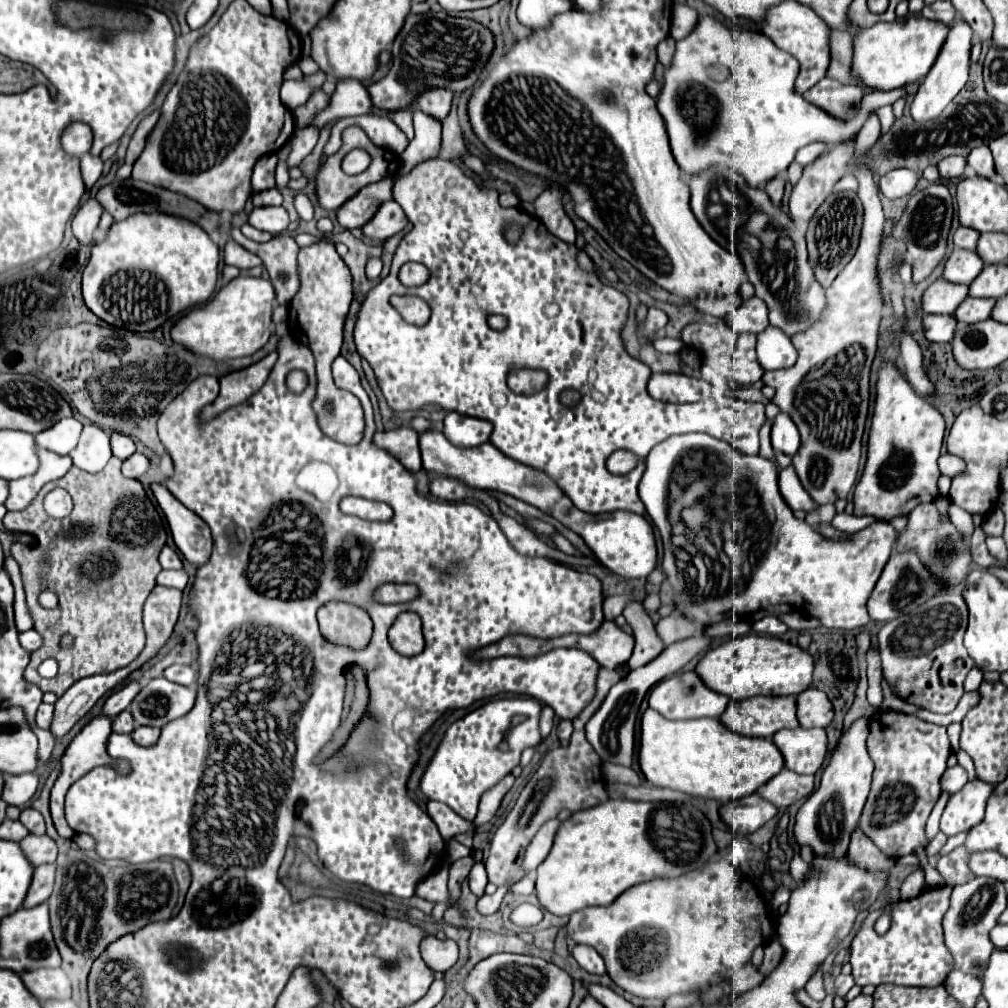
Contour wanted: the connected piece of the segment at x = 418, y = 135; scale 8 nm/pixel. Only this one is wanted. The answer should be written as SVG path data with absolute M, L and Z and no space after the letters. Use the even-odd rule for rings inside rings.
M415 108L413 112L413 124L415 124L415 138L401 154L403 166L399 174L409 174L421 162L439 158L441 152L441 124L437 124L435 118L423 114L419 108Z

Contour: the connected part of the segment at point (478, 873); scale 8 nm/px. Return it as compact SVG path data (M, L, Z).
M477 862L469 874L469 888L475 896L481 898L485 894L485 886L487 886L487 872L485 872L485 866L481 862Z

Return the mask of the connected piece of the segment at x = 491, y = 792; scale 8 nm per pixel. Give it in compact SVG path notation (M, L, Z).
M509 774L509 776L505 776L499 784L495 784L493 788L489 788L489 790L485 792L485 798L481 798L481 802L479 802L479 814L477 814L477 818L473 820L475 826L483 826L485 822L489 822L489 820L493 818L495 810L497 810L499 804L501 804L501 798L507 794L507 790L513 786L513 782L515 782L515 776Z

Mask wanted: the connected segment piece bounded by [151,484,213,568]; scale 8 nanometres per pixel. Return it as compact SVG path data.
M153 484L153 494L167 516L171 536L179 552L189 564L201 568L209 562L213 550L213 538L209 526L189 508L185 508L165 486Z

